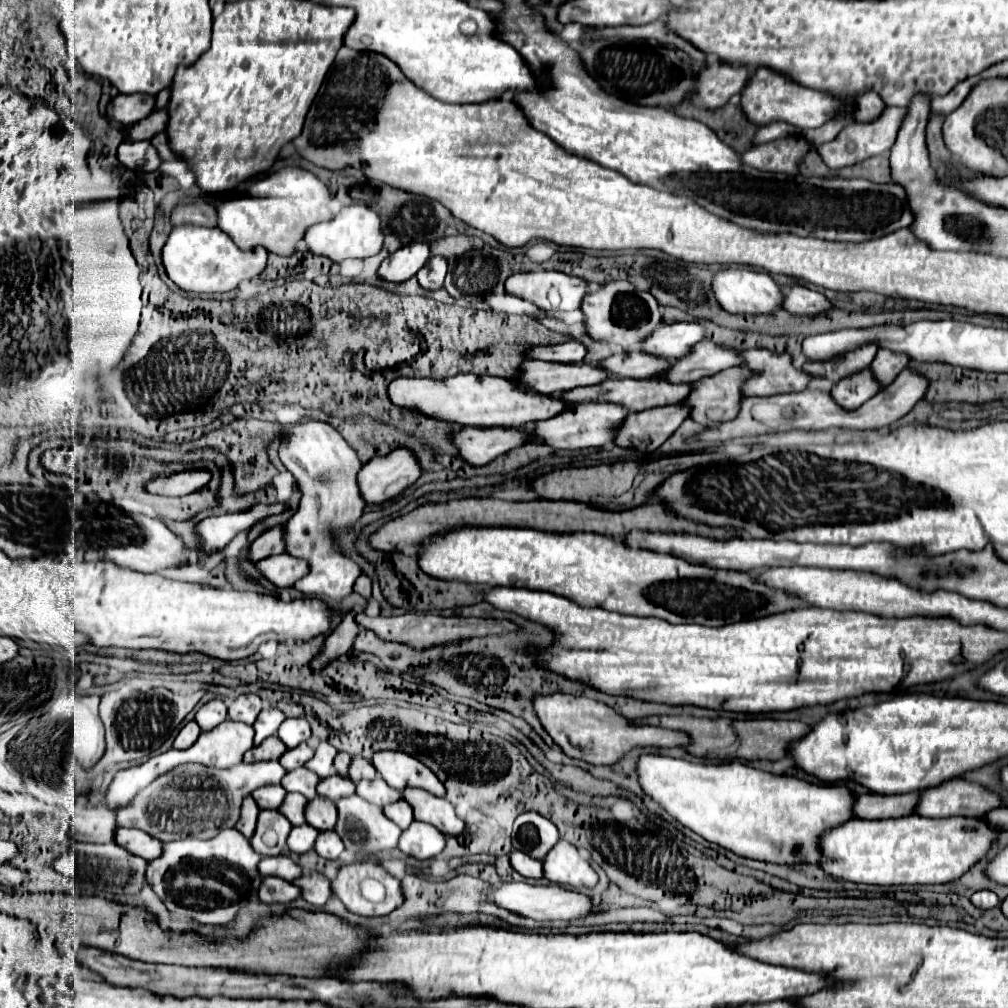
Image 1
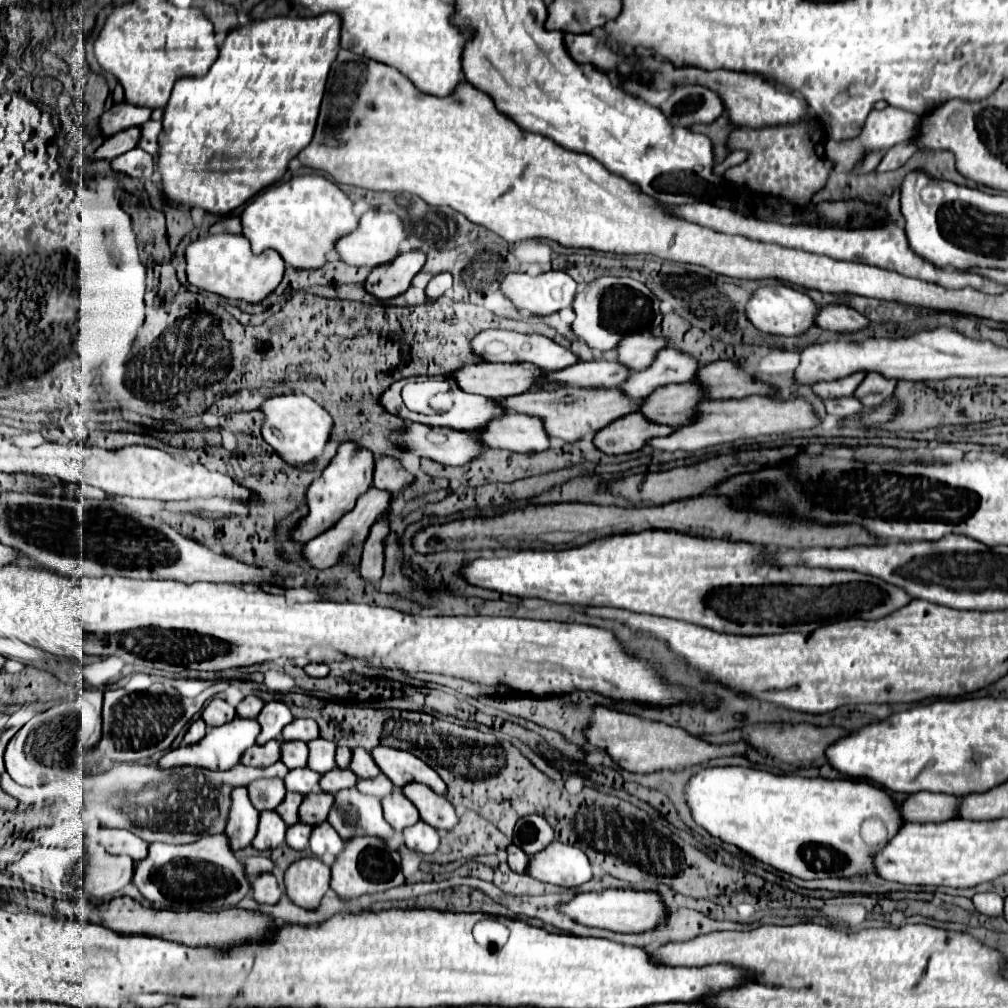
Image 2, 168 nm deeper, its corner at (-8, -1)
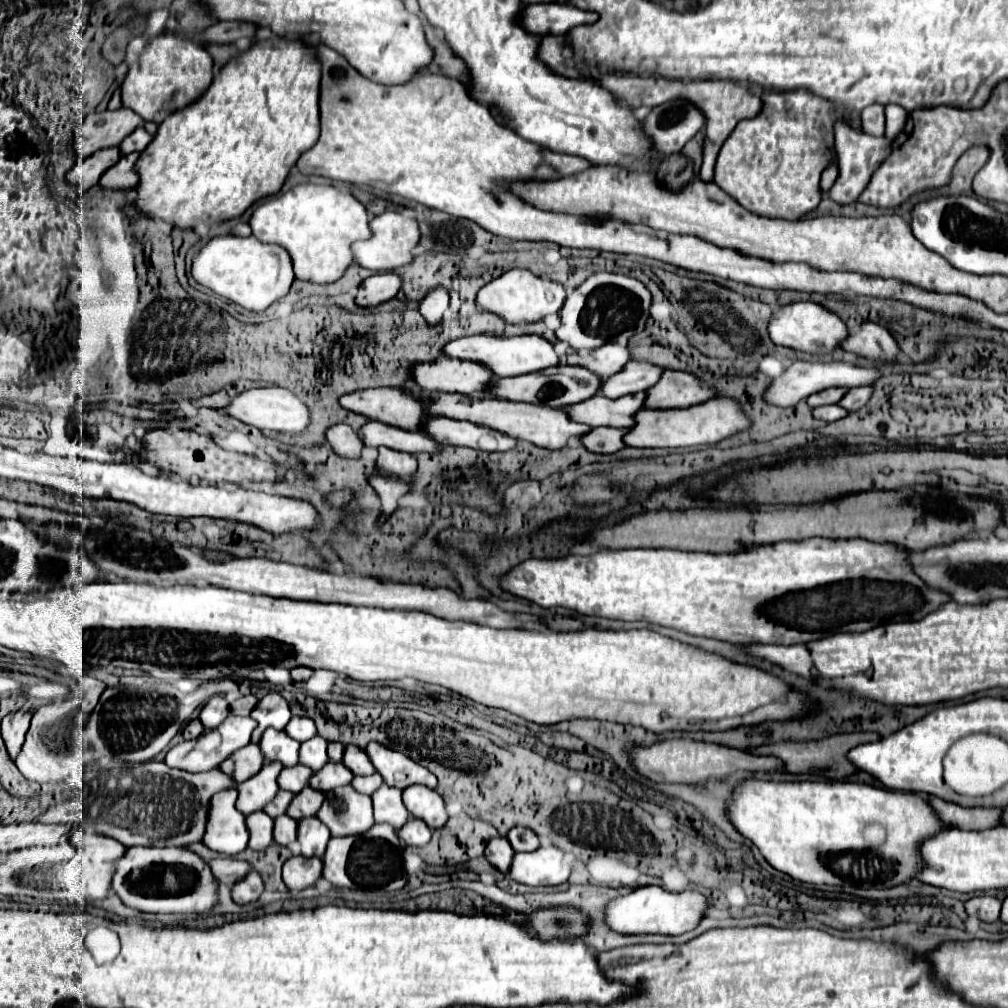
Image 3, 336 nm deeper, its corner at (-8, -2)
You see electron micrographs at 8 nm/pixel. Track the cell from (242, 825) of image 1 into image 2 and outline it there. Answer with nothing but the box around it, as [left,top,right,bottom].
[225,789,259,849]

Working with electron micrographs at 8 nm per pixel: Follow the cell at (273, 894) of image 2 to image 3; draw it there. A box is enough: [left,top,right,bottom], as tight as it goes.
[233,872,265,904]

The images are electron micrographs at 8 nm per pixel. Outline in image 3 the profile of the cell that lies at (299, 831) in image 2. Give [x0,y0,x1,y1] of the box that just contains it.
[273,816,297,846]

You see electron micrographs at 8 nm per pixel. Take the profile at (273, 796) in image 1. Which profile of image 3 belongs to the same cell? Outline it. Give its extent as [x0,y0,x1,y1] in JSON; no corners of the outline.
[237,762,281,816]

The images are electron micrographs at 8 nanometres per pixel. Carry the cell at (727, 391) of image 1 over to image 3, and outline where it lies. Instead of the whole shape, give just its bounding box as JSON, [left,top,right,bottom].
[569,392,645,428]

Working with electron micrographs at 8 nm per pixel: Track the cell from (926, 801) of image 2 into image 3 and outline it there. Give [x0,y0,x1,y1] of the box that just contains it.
[929,796,1001,830]

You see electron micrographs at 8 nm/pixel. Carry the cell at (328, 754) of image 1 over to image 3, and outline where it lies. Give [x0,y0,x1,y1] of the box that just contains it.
[299,736,329,772]

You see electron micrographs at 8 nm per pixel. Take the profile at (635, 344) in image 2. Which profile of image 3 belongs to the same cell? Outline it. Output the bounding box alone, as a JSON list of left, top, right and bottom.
[567,342,631,378]

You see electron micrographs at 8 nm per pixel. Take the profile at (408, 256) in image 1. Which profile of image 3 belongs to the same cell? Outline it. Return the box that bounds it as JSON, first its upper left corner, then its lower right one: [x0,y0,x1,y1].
[355,272,401,306]

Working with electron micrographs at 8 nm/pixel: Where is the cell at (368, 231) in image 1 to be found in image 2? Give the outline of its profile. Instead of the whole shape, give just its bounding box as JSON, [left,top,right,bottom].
[335,211,405,267]

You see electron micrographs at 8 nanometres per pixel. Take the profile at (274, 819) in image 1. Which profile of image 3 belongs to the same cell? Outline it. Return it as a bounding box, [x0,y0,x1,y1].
[247,812,273,850]

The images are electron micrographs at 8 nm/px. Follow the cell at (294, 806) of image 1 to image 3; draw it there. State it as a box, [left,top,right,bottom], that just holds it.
[265,790,295,818]

